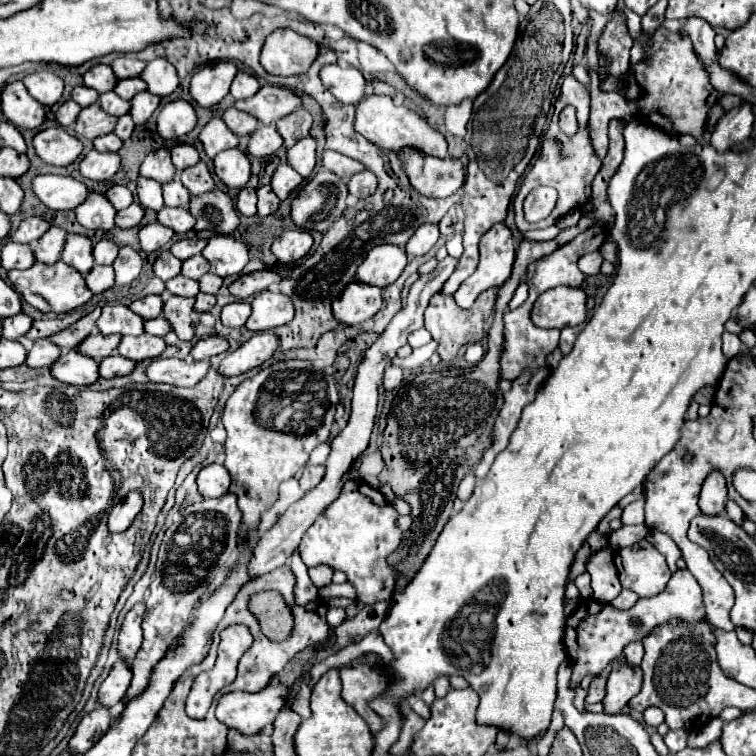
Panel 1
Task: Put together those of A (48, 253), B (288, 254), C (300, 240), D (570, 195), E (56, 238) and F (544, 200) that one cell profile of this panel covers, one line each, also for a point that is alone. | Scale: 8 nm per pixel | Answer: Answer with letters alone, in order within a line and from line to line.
A E
B C
D
F

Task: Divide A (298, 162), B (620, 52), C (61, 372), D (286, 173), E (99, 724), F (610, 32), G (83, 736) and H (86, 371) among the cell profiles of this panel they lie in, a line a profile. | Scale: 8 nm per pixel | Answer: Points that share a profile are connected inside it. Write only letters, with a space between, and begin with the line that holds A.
A
B F
C H
D
E G

